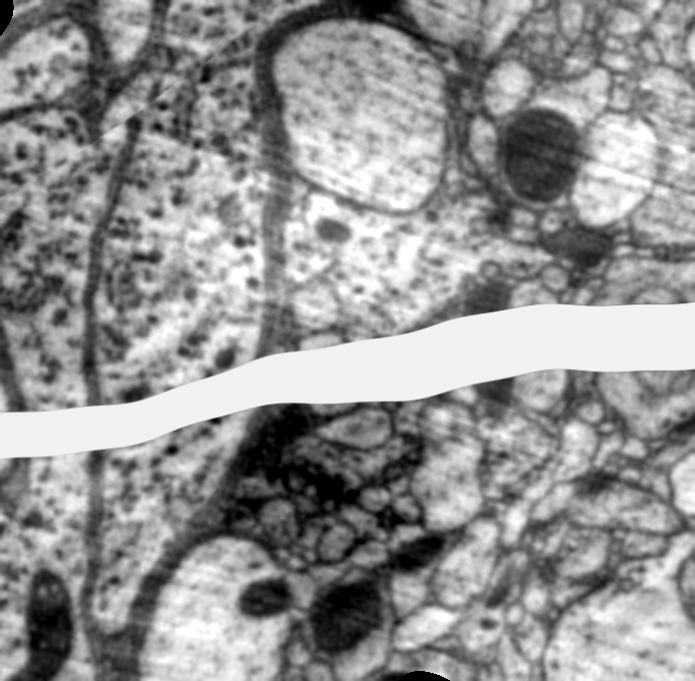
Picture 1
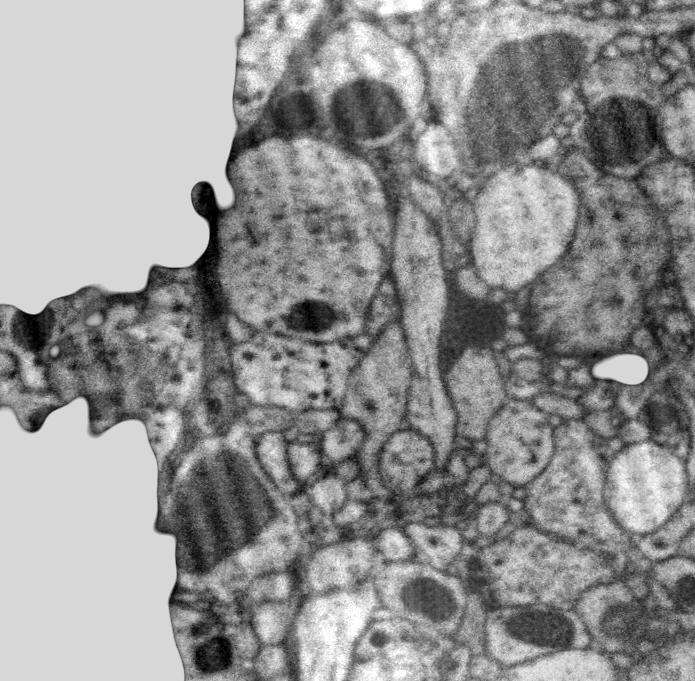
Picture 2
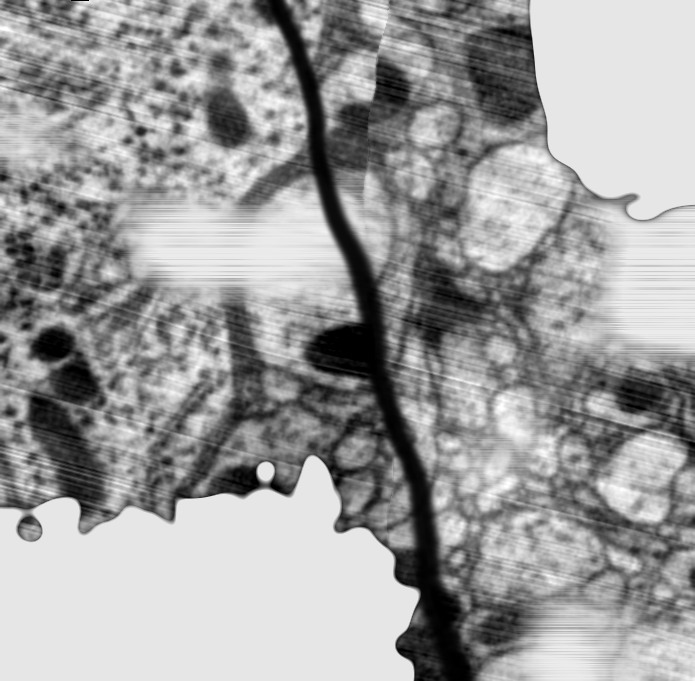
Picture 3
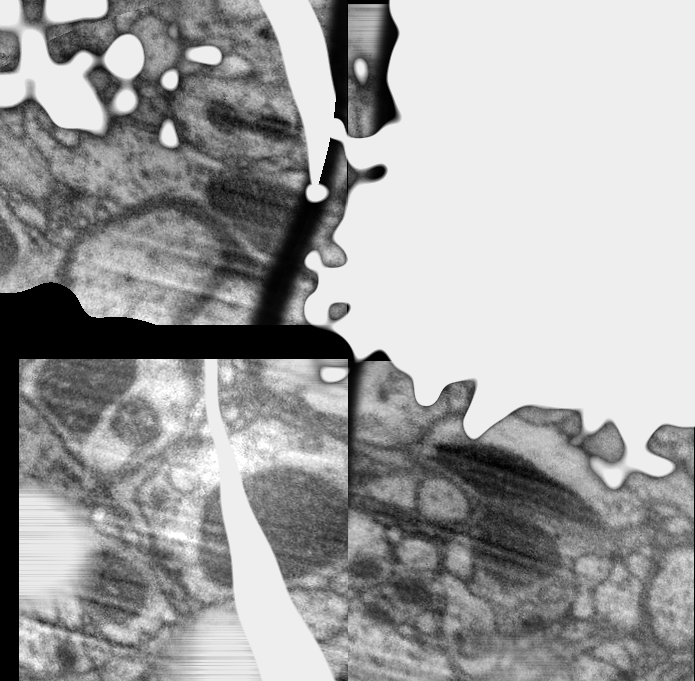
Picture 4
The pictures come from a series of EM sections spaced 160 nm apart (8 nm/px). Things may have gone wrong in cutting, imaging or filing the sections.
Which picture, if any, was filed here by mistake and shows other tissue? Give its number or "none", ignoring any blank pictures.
4

